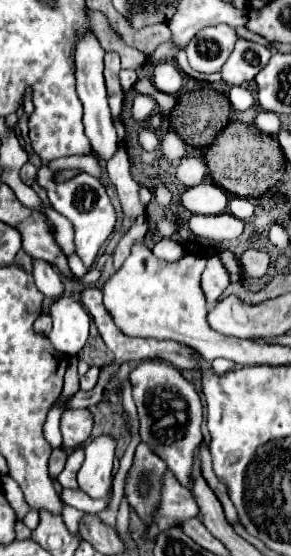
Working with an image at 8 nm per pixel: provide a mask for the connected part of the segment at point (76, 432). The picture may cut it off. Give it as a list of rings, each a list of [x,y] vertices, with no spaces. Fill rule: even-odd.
[[[87,408],[65,410],[61,418],[61,432],[63,432],[63,446],[83,444],[91,438],[93,428],[93,414]]]

